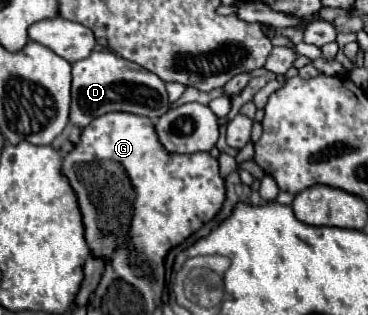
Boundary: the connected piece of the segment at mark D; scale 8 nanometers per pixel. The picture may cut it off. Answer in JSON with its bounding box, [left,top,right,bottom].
[70,51,170,127]

